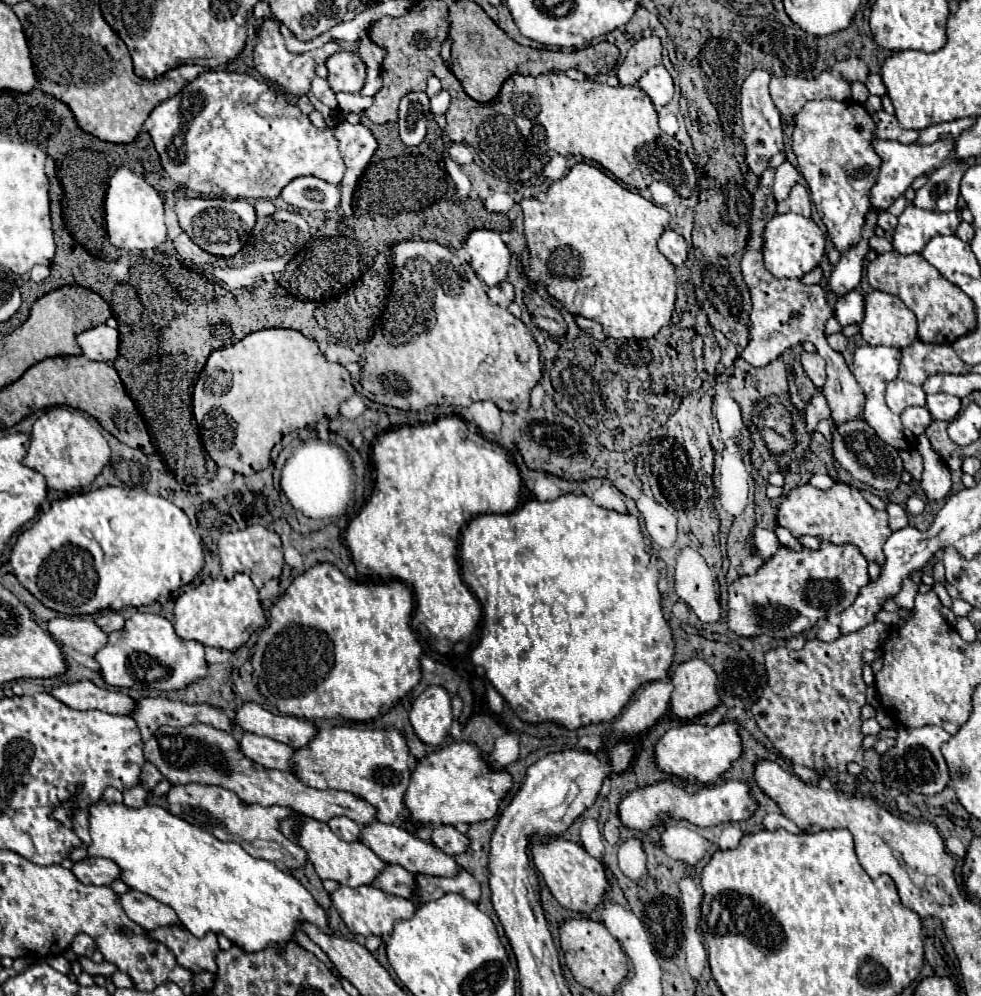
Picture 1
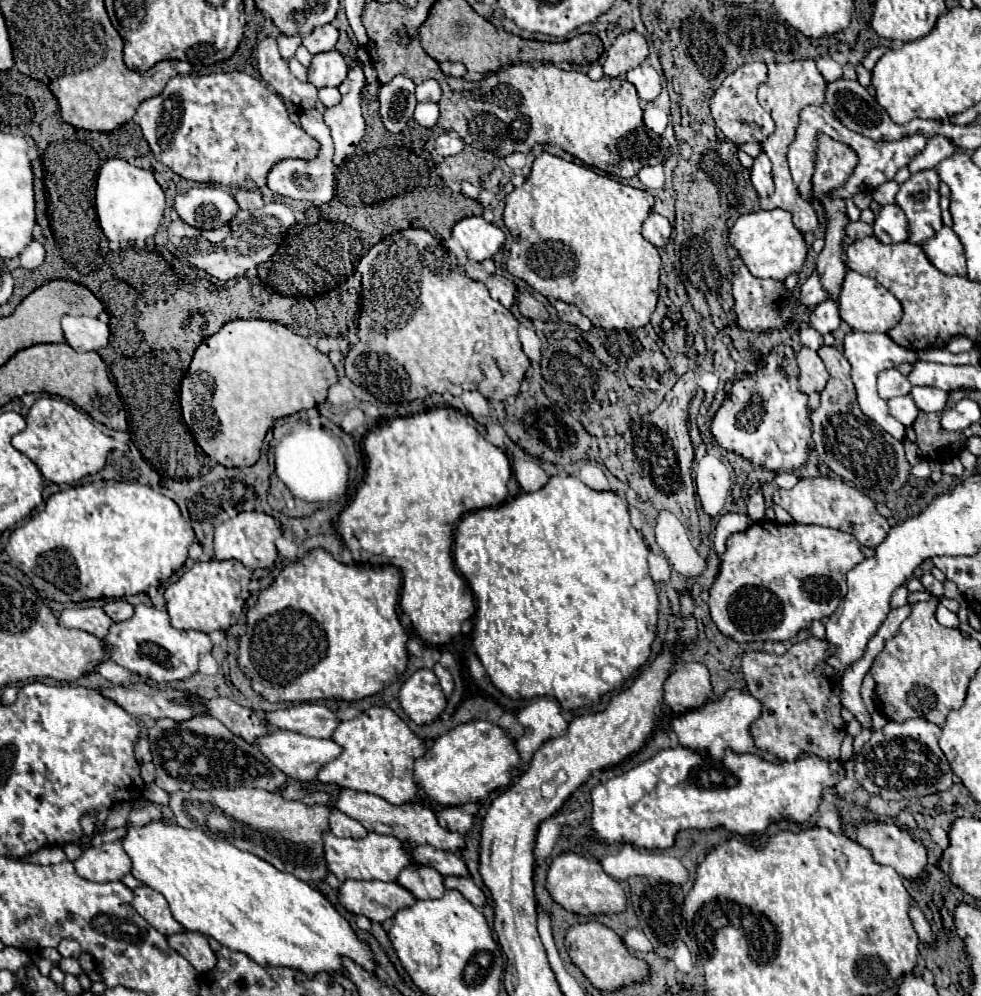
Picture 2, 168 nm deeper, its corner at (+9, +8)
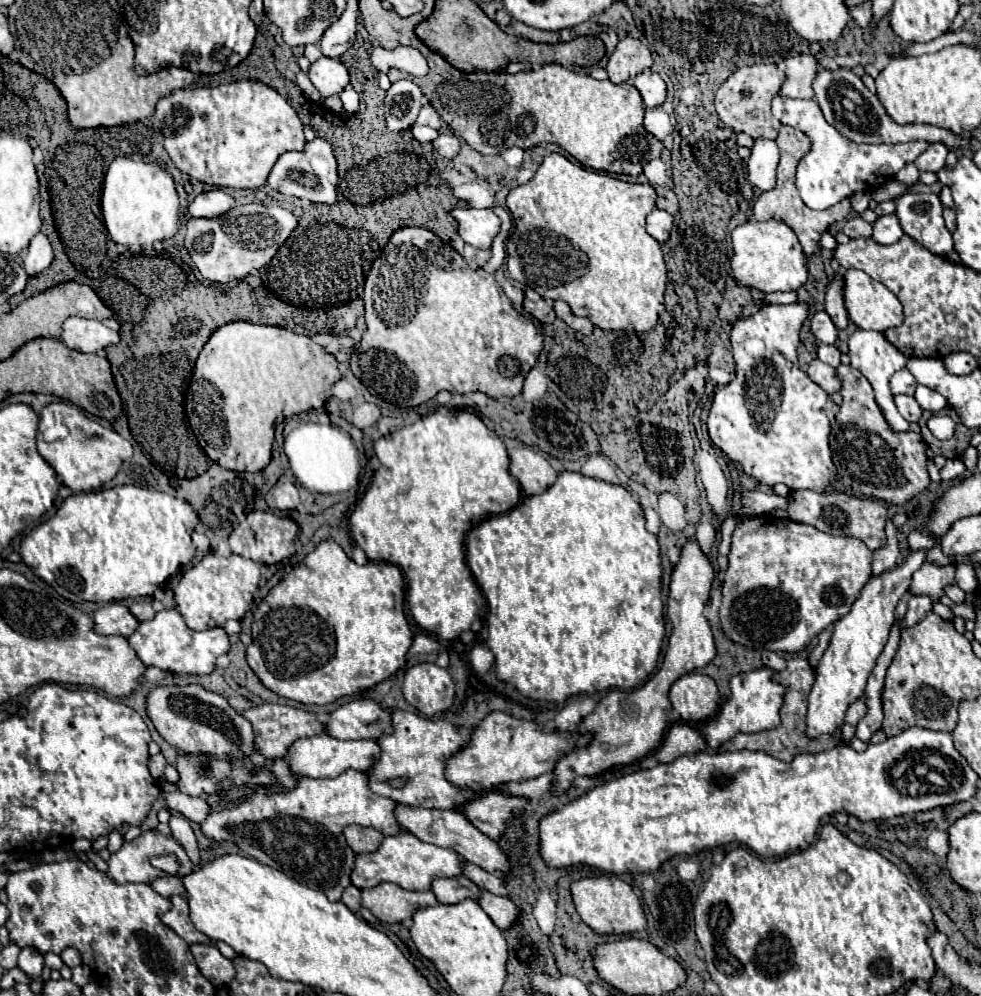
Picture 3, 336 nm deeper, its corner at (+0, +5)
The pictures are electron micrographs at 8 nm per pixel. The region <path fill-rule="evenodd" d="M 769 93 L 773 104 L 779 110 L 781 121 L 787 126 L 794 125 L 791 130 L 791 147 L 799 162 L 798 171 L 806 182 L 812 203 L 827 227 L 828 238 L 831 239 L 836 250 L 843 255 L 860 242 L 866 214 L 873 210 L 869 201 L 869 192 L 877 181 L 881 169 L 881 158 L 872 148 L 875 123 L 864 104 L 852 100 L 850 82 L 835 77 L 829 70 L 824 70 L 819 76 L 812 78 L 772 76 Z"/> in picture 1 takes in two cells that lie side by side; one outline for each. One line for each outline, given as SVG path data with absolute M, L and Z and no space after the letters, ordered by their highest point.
M824 70L819 76L812 78L772 76L769 93L773 104L779 110L781 121L787 126L795 124L797 113L806 102L828 98L847 102L852 99L850 82L835 77L829 70Z
M832 98L809 101L797 113L791 130L791 147L799 162L798 171L827 227L828 238L842 255L857 246L862 238L866 214L873 210L869 192L881 169L881 158L872 148L875 123L865 108L863 103L852 99L847 102Z

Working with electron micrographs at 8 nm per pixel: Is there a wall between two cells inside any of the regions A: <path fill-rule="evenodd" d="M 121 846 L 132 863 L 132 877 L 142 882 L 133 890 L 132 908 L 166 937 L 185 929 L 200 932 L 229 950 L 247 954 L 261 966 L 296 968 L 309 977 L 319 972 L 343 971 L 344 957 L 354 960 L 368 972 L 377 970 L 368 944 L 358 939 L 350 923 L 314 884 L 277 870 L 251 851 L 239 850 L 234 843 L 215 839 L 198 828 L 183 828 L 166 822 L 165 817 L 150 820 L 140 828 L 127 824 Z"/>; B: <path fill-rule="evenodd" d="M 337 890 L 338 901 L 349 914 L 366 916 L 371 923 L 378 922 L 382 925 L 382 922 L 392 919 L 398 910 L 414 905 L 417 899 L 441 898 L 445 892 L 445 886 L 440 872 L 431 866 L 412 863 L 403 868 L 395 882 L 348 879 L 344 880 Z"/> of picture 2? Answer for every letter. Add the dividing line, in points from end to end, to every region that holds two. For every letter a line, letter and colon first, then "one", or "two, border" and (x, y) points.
A: two, border (142, 885), (148, 885), (155, 889), (165, 899), (171, 915), (184, 929)
B: two, border (394, 883), (405, 887), (416, 899)

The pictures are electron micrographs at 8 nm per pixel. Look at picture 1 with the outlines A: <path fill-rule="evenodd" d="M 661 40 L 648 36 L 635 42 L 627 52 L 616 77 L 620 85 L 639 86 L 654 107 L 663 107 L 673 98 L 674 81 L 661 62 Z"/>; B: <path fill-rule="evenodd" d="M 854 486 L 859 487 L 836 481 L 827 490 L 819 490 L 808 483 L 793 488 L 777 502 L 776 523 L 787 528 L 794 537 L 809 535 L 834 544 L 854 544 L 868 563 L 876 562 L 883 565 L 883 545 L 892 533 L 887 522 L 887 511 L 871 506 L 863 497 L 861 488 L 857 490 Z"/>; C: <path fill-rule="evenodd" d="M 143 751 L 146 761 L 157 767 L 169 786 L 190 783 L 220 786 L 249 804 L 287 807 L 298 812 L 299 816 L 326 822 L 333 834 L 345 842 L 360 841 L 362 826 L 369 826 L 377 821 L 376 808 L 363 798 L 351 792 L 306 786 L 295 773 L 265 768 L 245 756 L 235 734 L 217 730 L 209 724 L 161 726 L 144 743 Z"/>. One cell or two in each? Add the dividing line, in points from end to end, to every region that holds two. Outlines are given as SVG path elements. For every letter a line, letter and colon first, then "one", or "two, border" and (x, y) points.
A: two, border (662, 63), (651, 67), (636, 84)
B: one
C: two, border (326, 822), (331, 817), (345, 815), (361, 827)

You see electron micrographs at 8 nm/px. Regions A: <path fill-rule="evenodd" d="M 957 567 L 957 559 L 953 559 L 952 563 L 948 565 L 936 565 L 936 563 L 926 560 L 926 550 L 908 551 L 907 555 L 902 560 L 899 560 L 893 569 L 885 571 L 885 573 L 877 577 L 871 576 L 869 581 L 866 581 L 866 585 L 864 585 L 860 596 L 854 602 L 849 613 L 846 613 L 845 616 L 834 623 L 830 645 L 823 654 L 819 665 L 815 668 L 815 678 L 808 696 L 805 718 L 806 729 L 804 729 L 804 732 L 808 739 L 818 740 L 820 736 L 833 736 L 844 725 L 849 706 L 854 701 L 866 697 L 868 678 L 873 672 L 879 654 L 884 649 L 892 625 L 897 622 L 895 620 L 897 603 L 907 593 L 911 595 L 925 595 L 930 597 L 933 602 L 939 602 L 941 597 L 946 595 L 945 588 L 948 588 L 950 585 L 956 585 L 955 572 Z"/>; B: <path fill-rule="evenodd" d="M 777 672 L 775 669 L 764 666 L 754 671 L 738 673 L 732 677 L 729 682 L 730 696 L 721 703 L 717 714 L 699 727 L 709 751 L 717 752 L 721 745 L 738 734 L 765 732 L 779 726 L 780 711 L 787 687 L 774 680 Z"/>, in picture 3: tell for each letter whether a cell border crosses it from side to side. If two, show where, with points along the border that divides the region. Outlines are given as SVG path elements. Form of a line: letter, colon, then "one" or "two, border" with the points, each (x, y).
A: two, border (926, 560), (911, 576), (907, 592)
B: one

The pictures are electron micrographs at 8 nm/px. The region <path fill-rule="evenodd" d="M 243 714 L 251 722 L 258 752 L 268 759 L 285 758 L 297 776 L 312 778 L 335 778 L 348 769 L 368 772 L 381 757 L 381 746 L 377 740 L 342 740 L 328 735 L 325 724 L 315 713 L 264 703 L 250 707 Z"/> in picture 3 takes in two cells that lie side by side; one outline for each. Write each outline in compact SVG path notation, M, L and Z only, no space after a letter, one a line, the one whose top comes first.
M264 703L264 705L250 707L242 714L245 719L251 722L258 752L271 760L286 757L289 749L298 739L315 737L326 732L324 722L319 721L315 713L295 707Z
M325 732L315 737L298 739L284 758L297 776L335 778L348 769L368 772L379 761L381 752L381 746L377 740L342 740L331 737Z

